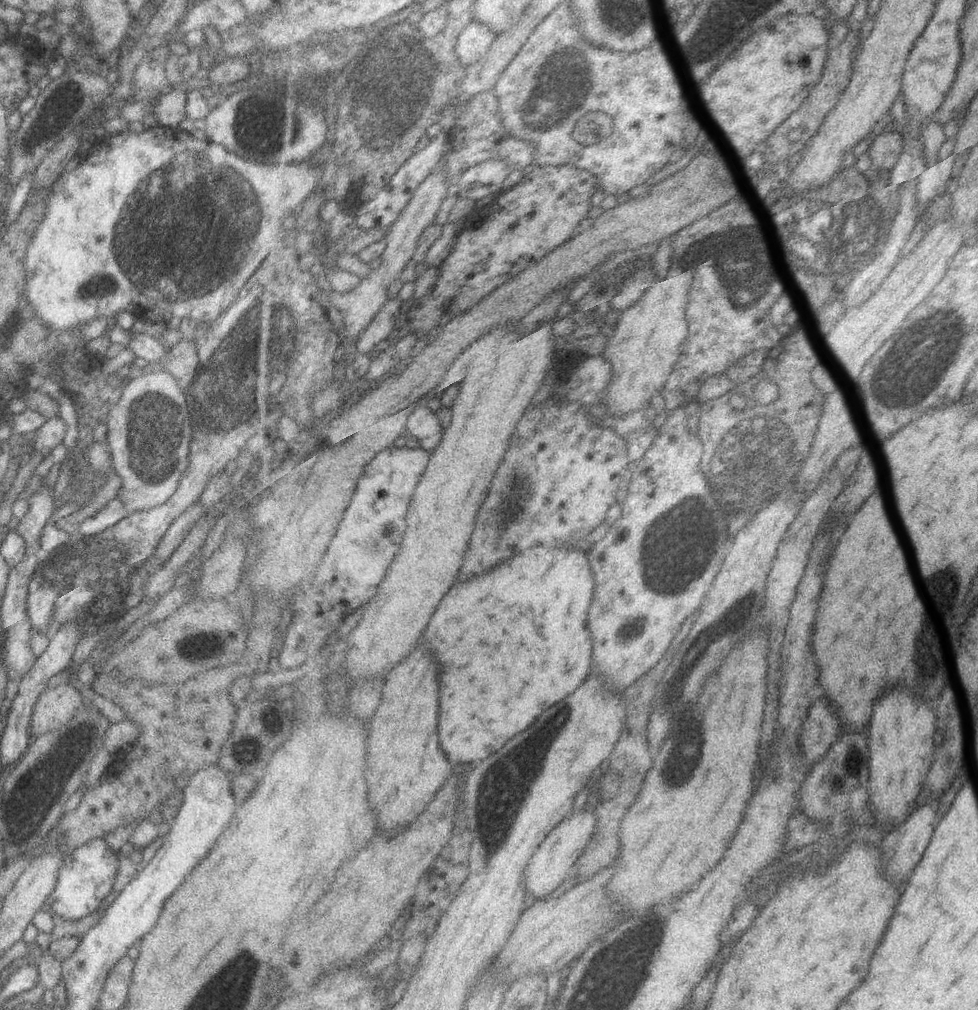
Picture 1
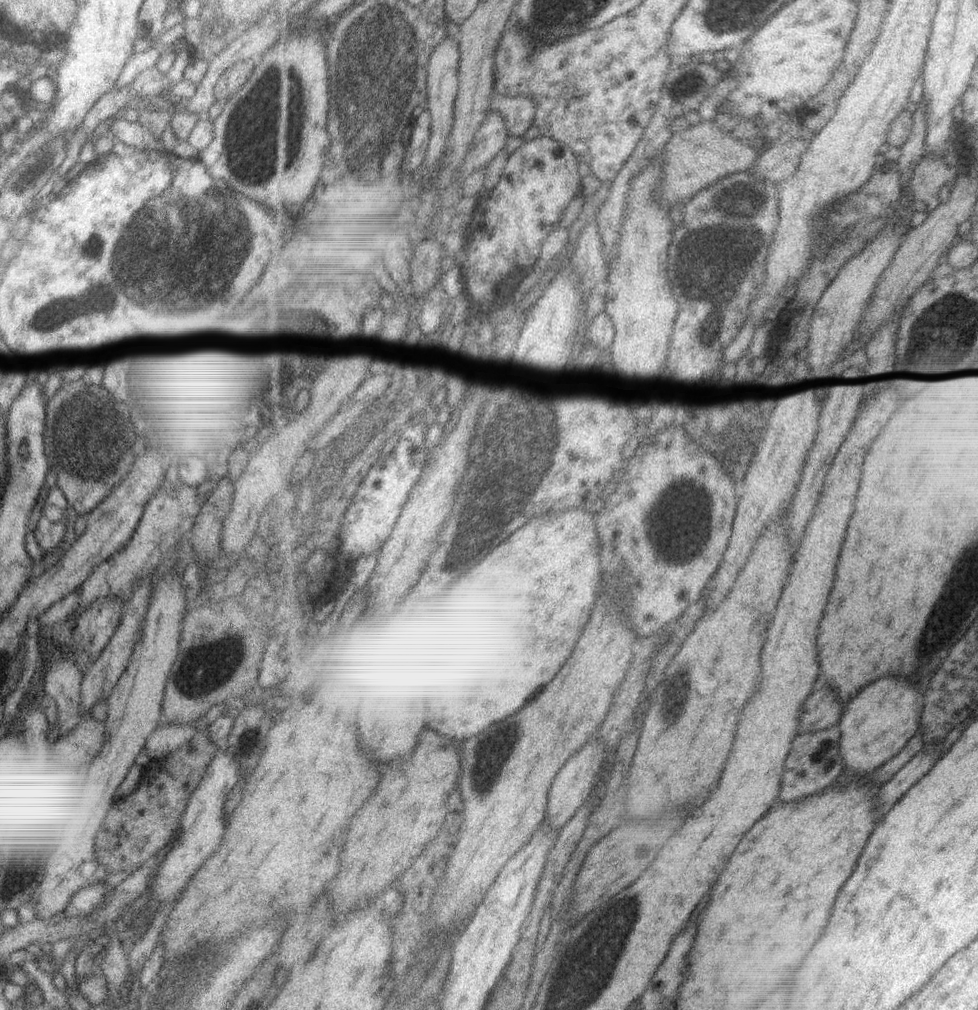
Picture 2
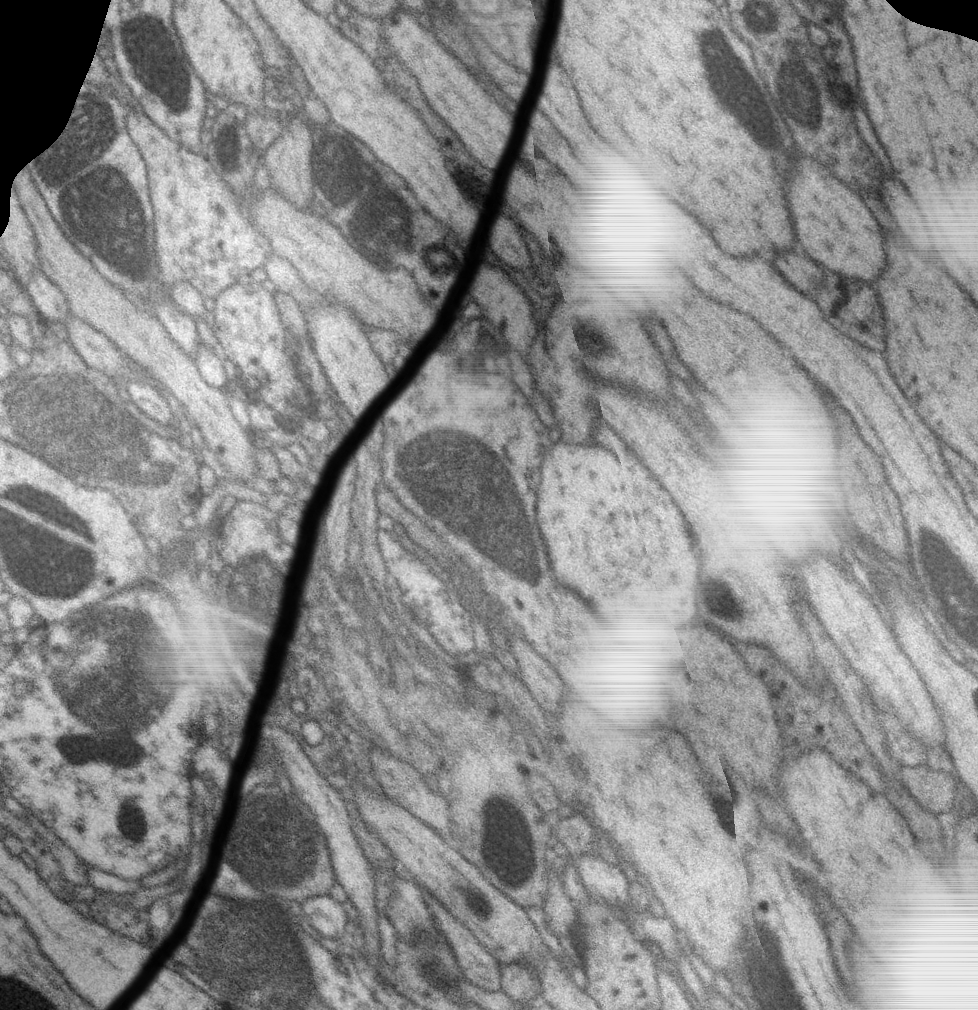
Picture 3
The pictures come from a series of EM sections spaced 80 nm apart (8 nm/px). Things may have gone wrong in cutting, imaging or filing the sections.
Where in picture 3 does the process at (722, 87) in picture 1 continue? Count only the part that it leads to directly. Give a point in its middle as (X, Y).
(219, 43)

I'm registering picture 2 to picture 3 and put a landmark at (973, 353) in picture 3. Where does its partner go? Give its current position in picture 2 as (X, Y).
(816, 868)

